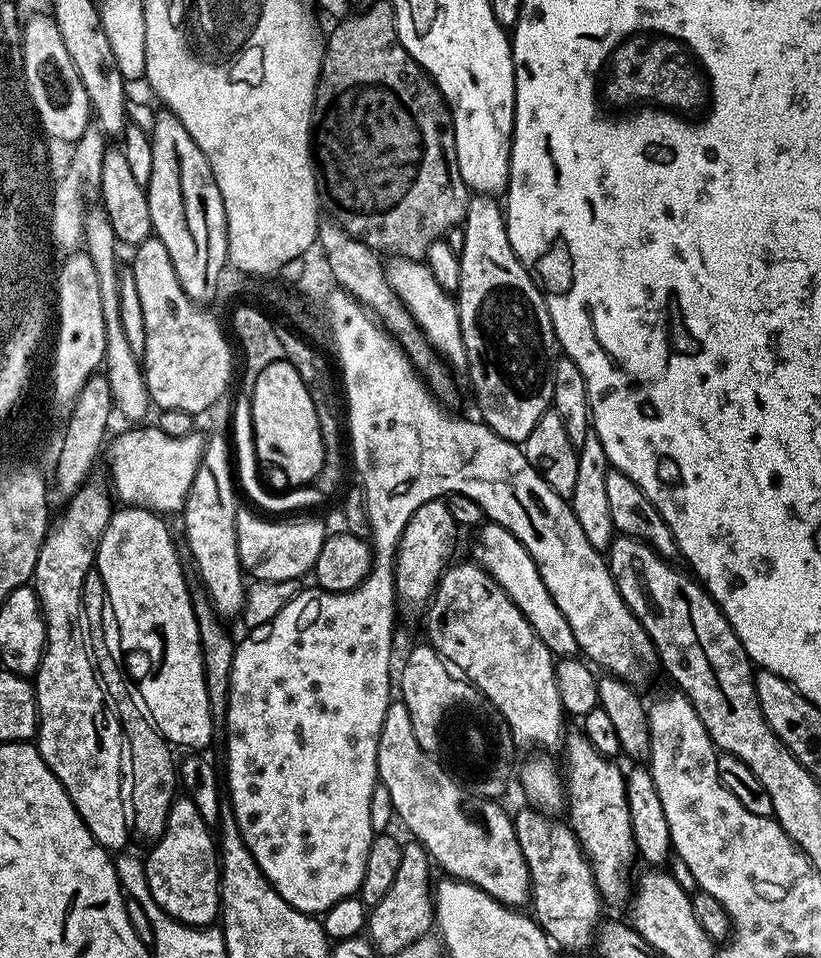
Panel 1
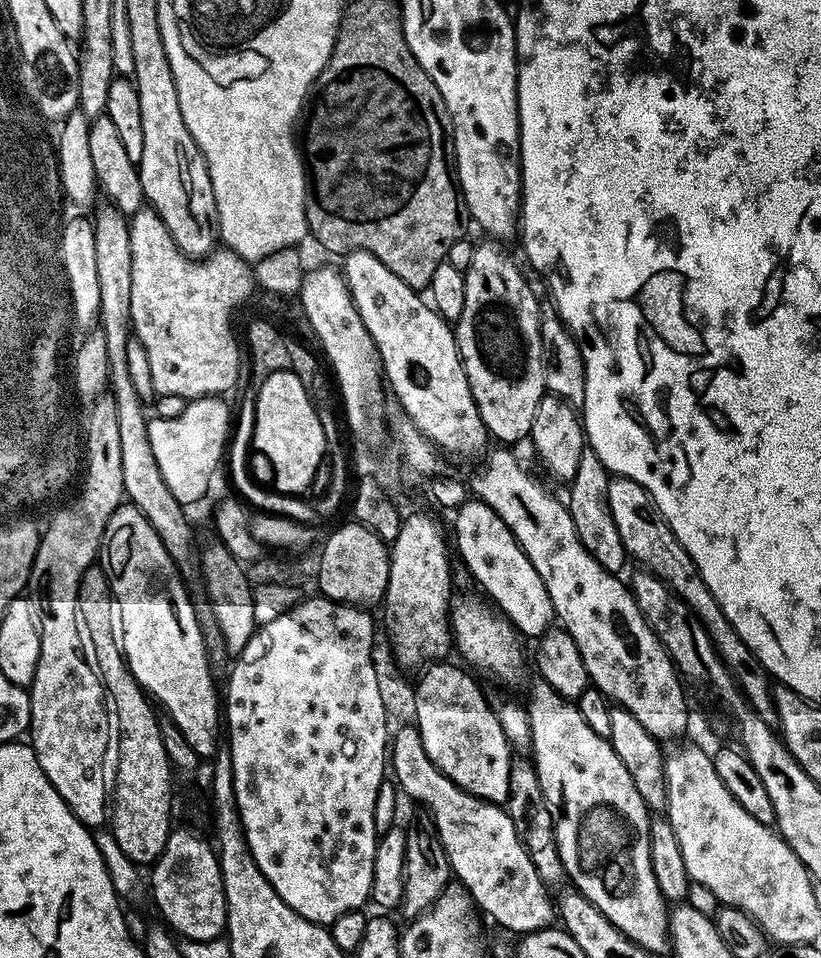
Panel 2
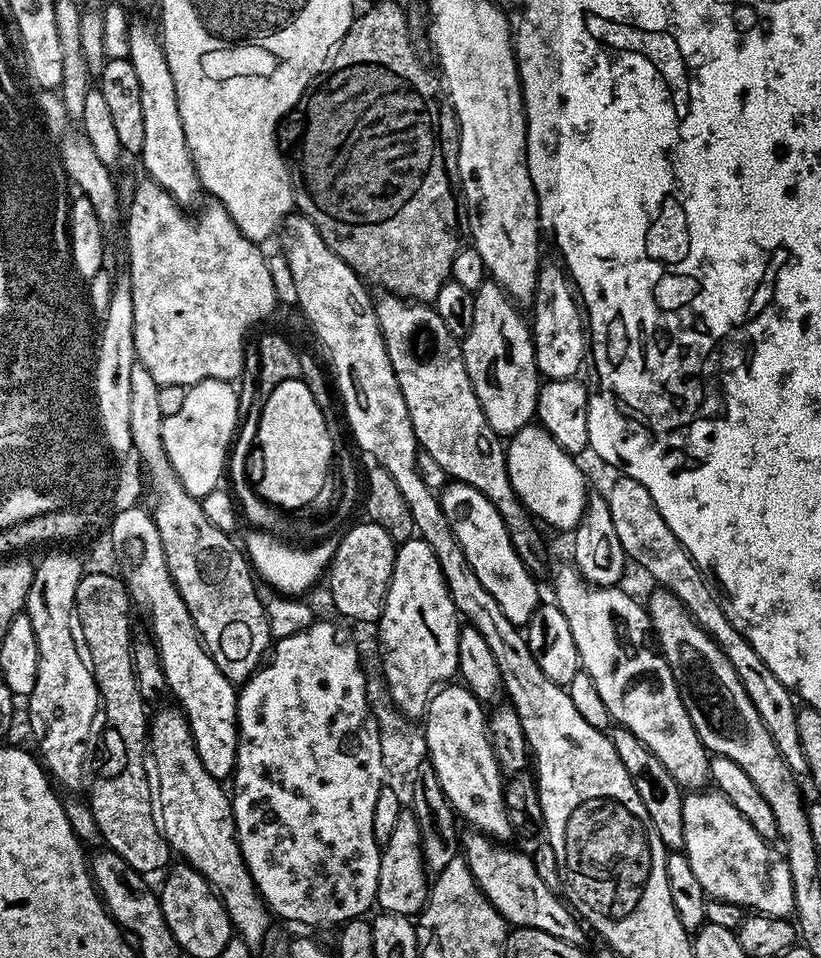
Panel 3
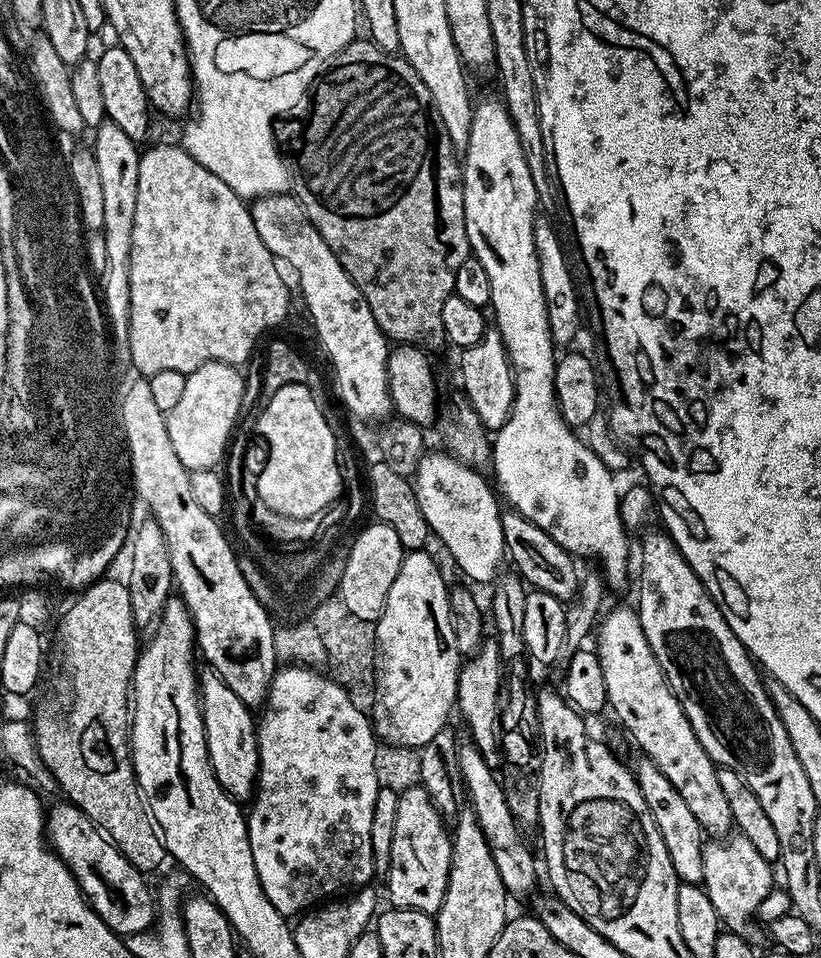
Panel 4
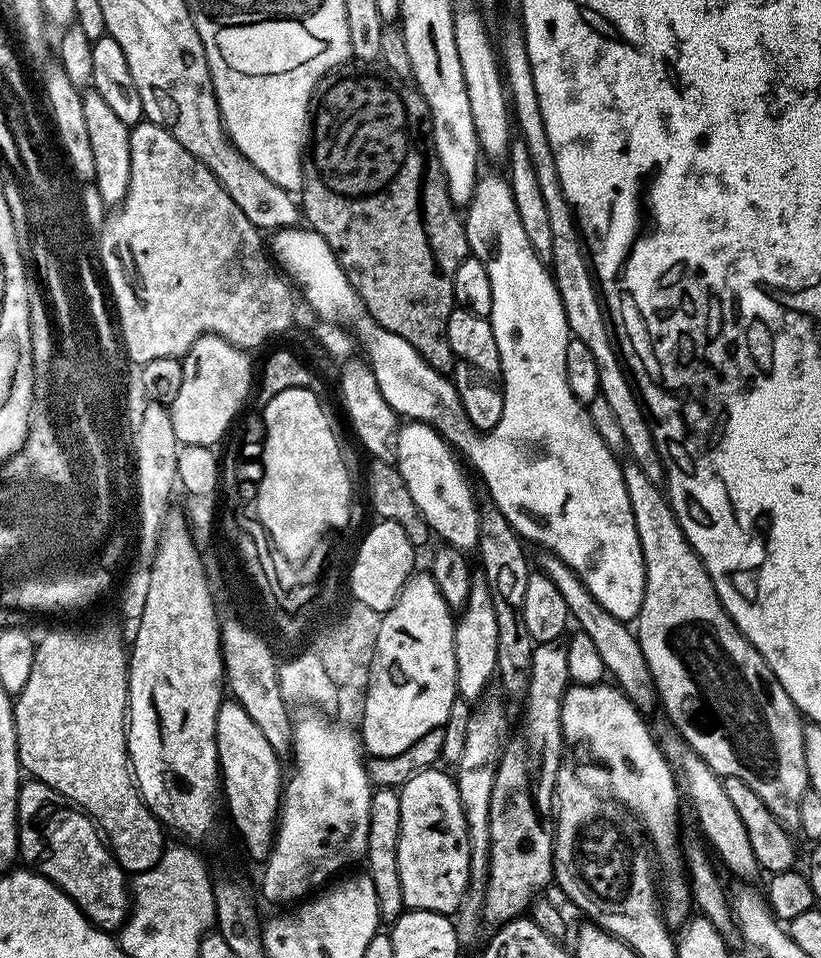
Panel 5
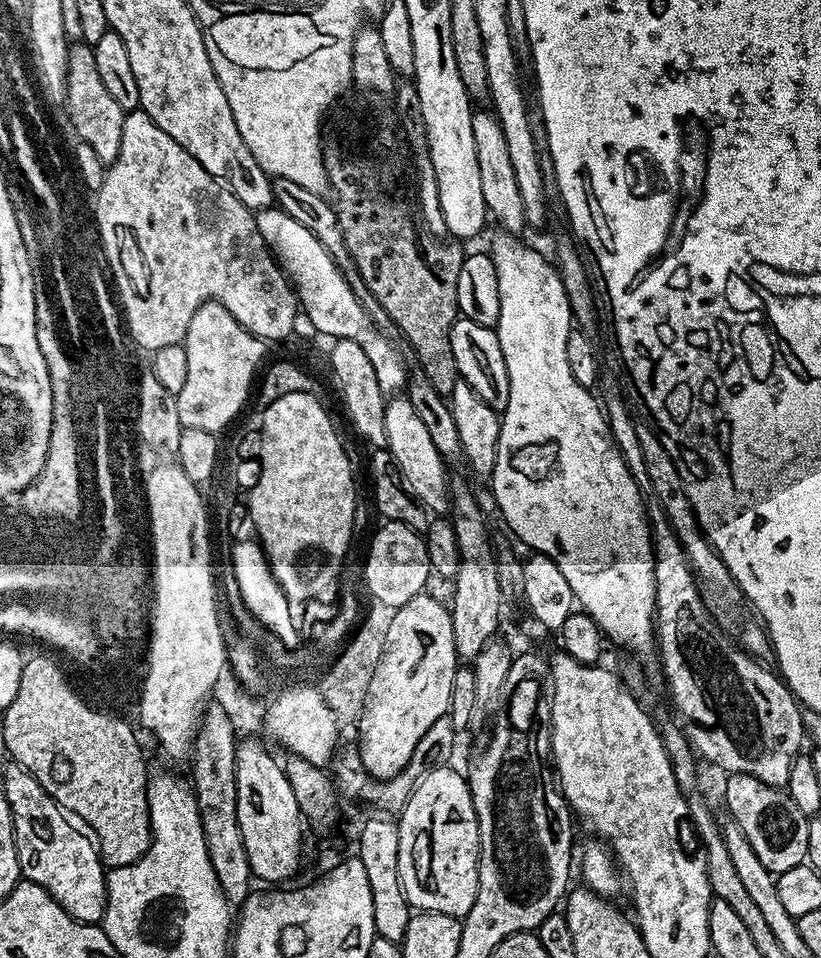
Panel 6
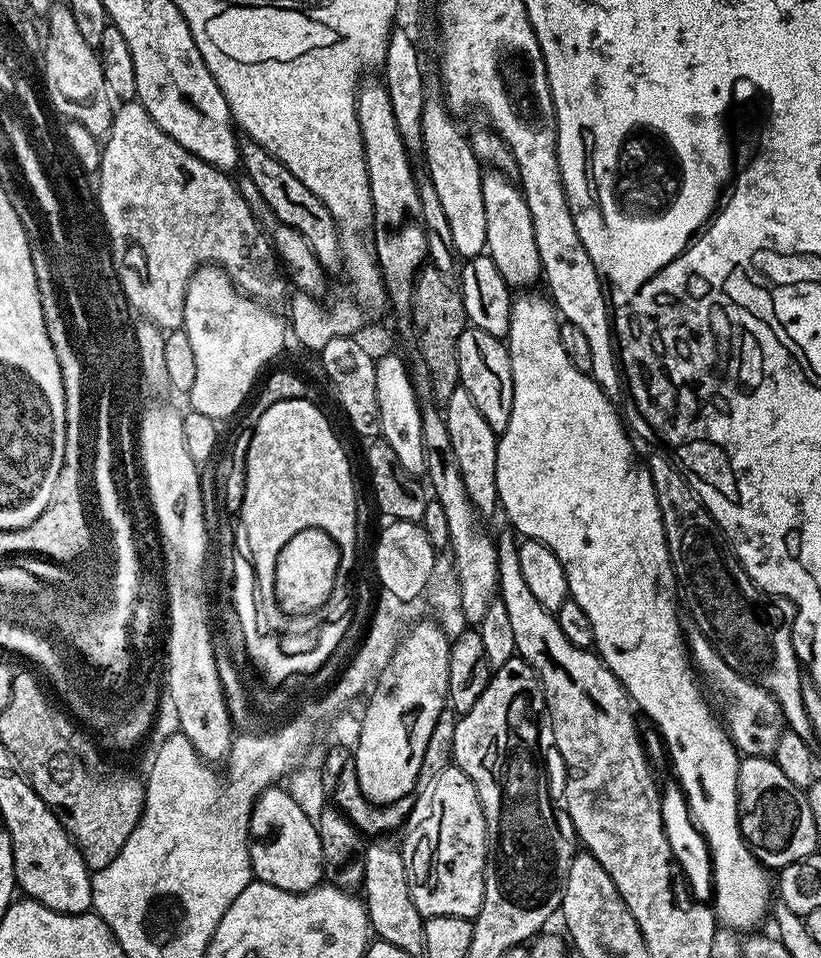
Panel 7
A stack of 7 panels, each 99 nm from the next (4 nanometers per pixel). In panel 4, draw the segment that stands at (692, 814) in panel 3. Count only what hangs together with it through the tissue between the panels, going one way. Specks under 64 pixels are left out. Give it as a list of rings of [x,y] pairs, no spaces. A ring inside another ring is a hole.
[[[739,834],[723,842],[705,843],[702,887],[708,893],[710,902],[714,902],[714,910],[718,910],[721,925],[727,931],[748,934],[751,930],[759,903],[774,889],[772,868],[770,861],[762,858],[762,854],[750,846],[748,839]]]

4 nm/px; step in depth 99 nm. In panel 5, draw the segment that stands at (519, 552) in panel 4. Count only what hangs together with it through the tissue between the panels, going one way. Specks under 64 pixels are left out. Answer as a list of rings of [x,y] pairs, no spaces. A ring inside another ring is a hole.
[[[540,550],[537,553],[537,556],[534,556],[535,571],[541,572],[546,578],[550,578],[550,582],[554,582],[554,586],[558,586],[562,599],[566,601],[568,615],[574,621],[575,627],[579,631],[590,634],[590,638],[594,641],[598,655],[604,663],[605,673],[617,680],[612,679],[620,691],[628,696],[629,702],[634,707],[641,710],[652,707],[655,709],[658,698],[652,685],[650,666],[646,666],[646,658],[642,654],[642,646],[636,640],[635,631],[625,621],[614,618],[614,614],[610,614],[610,610],[606,610],[606,606],[602,606],[602,602],[598,602],[598,598],[590,594],[590,590],[586,590],[578,574],[573,568],[566,566],[562,558],[558,558],[547,550]]]

